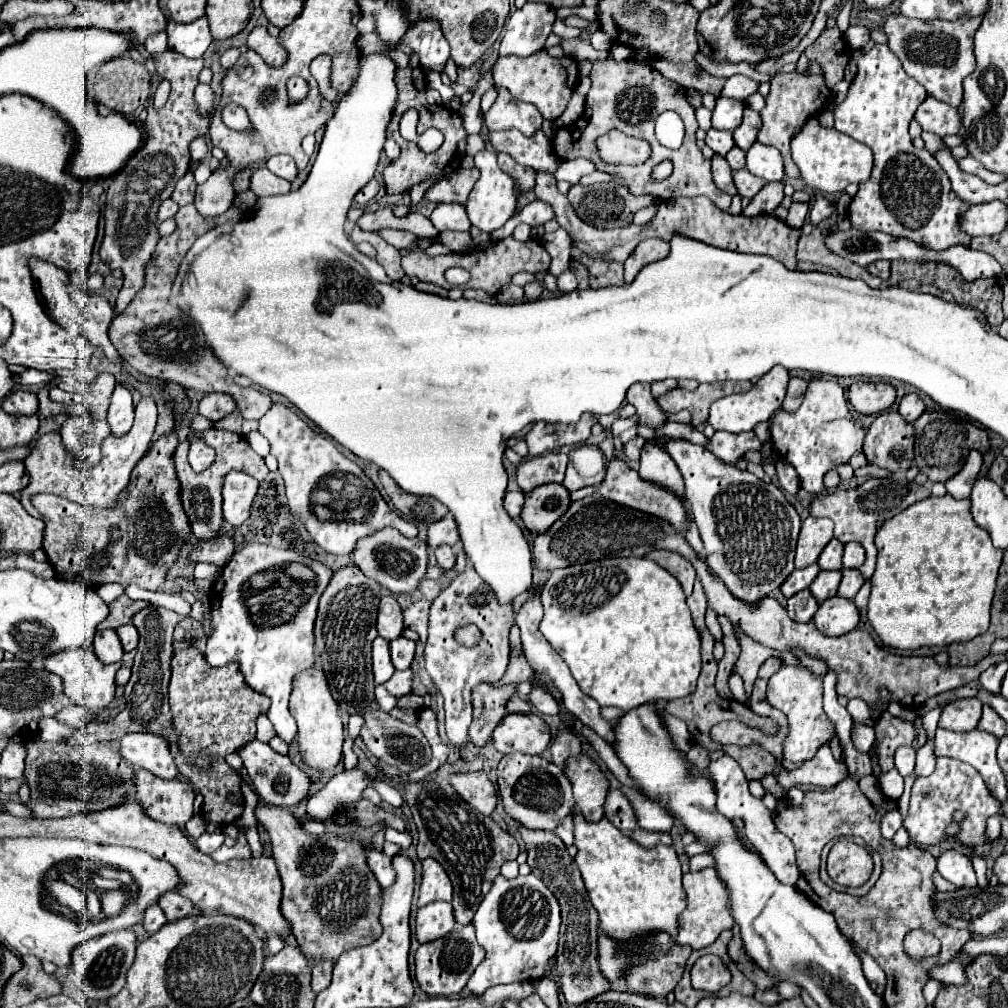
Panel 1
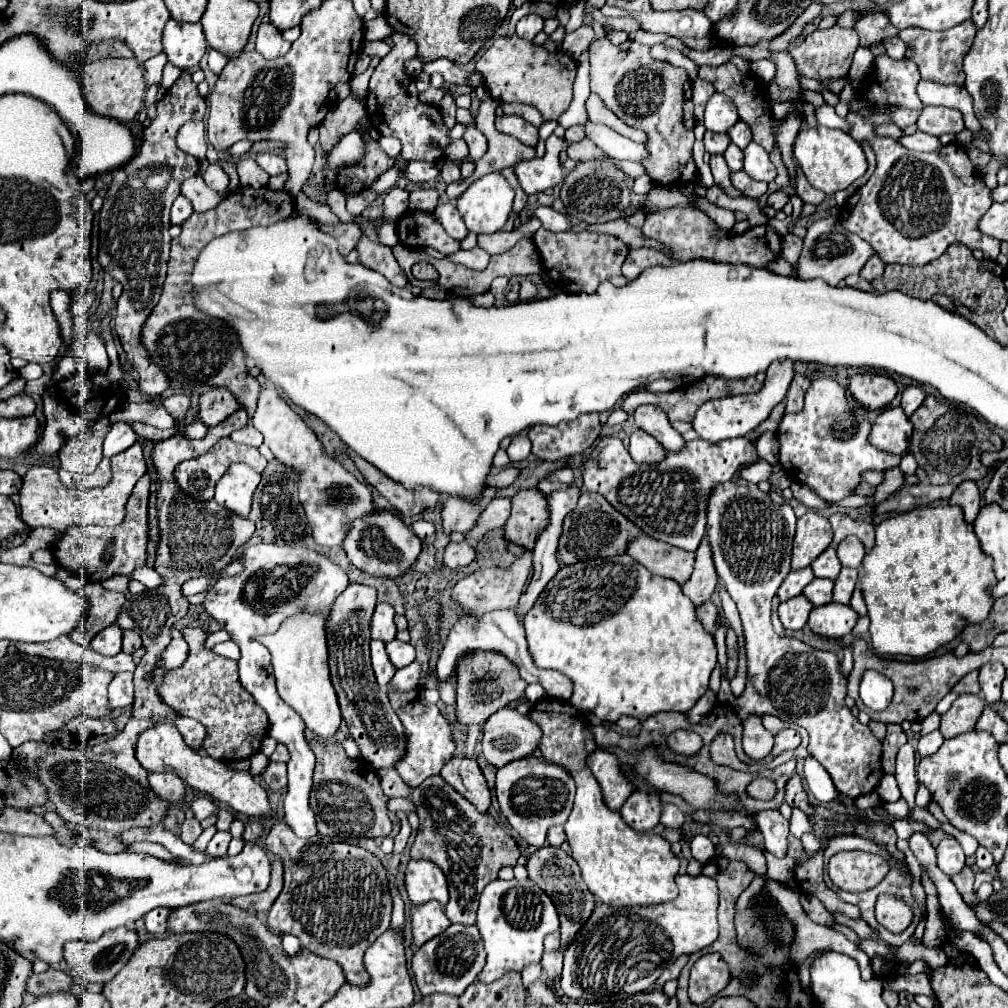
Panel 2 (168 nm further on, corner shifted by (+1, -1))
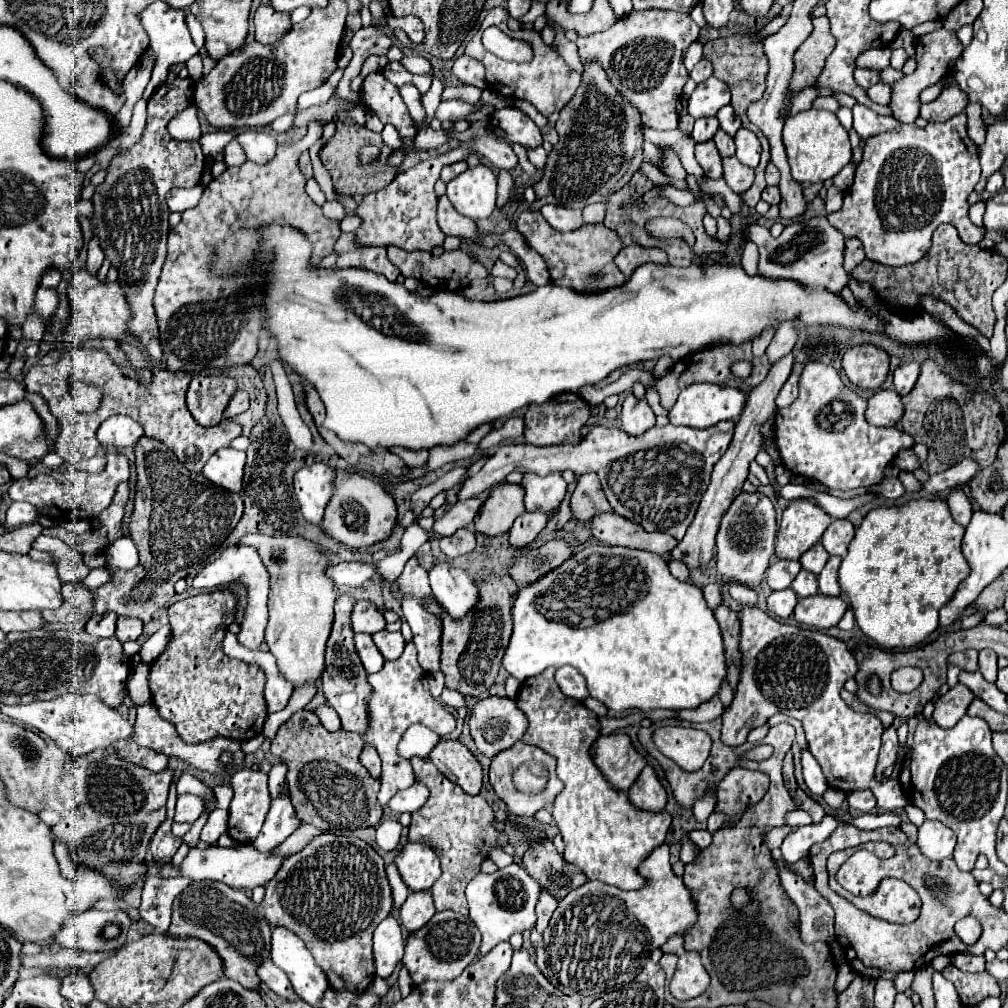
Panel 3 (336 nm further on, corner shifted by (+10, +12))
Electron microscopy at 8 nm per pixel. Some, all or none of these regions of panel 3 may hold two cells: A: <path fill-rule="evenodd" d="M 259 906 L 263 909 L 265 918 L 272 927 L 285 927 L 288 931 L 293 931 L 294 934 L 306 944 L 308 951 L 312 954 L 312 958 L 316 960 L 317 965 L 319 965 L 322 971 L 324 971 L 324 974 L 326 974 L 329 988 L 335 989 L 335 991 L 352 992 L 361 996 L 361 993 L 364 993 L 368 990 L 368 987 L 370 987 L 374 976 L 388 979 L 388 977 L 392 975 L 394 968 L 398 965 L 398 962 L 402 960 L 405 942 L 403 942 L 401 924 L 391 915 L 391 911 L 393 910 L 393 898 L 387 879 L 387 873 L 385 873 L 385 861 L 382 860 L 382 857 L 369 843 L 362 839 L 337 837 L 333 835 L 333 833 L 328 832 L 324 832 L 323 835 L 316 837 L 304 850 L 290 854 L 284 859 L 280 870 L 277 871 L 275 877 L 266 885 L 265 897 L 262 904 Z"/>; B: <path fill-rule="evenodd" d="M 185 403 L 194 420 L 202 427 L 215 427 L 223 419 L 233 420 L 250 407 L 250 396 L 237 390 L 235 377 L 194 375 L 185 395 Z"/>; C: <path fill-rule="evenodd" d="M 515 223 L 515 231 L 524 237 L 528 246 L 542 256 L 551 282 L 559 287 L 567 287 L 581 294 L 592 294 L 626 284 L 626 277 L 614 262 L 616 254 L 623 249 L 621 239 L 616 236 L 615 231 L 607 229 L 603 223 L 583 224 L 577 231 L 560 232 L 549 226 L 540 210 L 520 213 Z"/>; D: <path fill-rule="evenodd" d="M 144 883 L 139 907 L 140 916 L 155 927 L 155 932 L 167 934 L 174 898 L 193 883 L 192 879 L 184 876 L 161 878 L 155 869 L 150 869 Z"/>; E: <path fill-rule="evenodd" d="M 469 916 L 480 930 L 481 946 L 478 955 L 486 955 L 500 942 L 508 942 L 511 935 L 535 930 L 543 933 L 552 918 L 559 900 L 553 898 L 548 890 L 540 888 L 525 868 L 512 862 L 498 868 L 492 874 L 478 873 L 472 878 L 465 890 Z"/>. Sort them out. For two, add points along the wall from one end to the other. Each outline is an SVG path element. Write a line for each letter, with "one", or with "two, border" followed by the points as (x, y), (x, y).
A: two, border (390, 915), (386, 916), (373, 930), (372, 959), (375, 975)
B: two, border (236, 389), (223, 411), (223, 418)
C: one
D: one
E: two, border (541, 888), (534, 907), (536, 915), (535, 926)

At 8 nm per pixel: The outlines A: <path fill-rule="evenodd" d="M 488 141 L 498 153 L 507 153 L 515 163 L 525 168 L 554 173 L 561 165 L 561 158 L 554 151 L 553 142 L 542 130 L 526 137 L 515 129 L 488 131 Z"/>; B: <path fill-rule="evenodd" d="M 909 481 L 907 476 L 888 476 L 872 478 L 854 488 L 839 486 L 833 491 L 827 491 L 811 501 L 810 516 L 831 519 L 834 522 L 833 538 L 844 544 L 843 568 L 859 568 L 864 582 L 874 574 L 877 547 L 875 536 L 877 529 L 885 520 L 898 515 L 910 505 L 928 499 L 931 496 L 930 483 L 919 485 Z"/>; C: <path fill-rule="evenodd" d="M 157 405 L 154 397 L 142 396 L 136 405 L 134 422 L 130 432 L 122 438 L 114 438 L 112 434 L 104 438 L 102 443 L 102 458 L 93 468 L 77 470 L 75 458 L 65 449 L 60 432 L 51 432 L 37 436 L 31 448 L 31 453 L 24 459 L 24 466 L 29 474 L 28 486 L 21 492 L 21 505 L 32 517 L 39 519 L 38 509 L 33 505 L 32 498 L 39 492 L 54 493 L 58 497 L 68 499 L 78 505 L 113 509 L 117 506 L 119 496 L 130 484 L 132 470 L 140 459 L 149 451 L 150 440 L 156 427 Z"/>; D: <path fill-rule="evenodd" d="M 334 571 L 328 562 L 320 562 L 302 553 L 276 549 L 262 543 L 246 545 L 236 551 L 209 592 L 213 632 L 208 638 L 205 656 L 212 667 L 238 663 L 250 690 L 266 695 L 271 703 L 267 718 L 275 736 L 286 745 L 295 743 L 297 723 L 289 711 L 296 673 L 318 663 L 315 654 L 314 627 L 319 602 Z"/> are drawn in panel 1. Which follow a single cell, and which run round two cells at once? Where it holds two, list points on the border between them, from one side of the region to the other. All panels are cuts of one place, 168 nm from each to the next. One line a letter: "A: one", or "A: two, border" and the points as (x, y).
A: one
B: two, border (844, 544), (848, 541), (856, 541), (863, 547), (864, 560), (859, 567)
C: one
D: one

